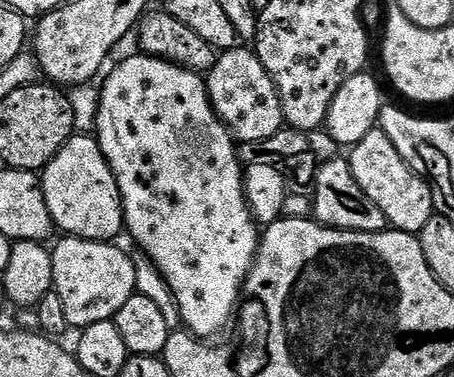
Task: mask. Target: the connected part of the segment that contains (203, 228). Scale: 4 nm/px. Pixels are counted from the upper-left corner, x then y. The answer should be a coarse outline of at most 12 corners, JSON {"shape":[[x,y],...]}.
{"shape":[[125,58],[93,133],[126,232],[211,339],[259,254],[206,80]]}

